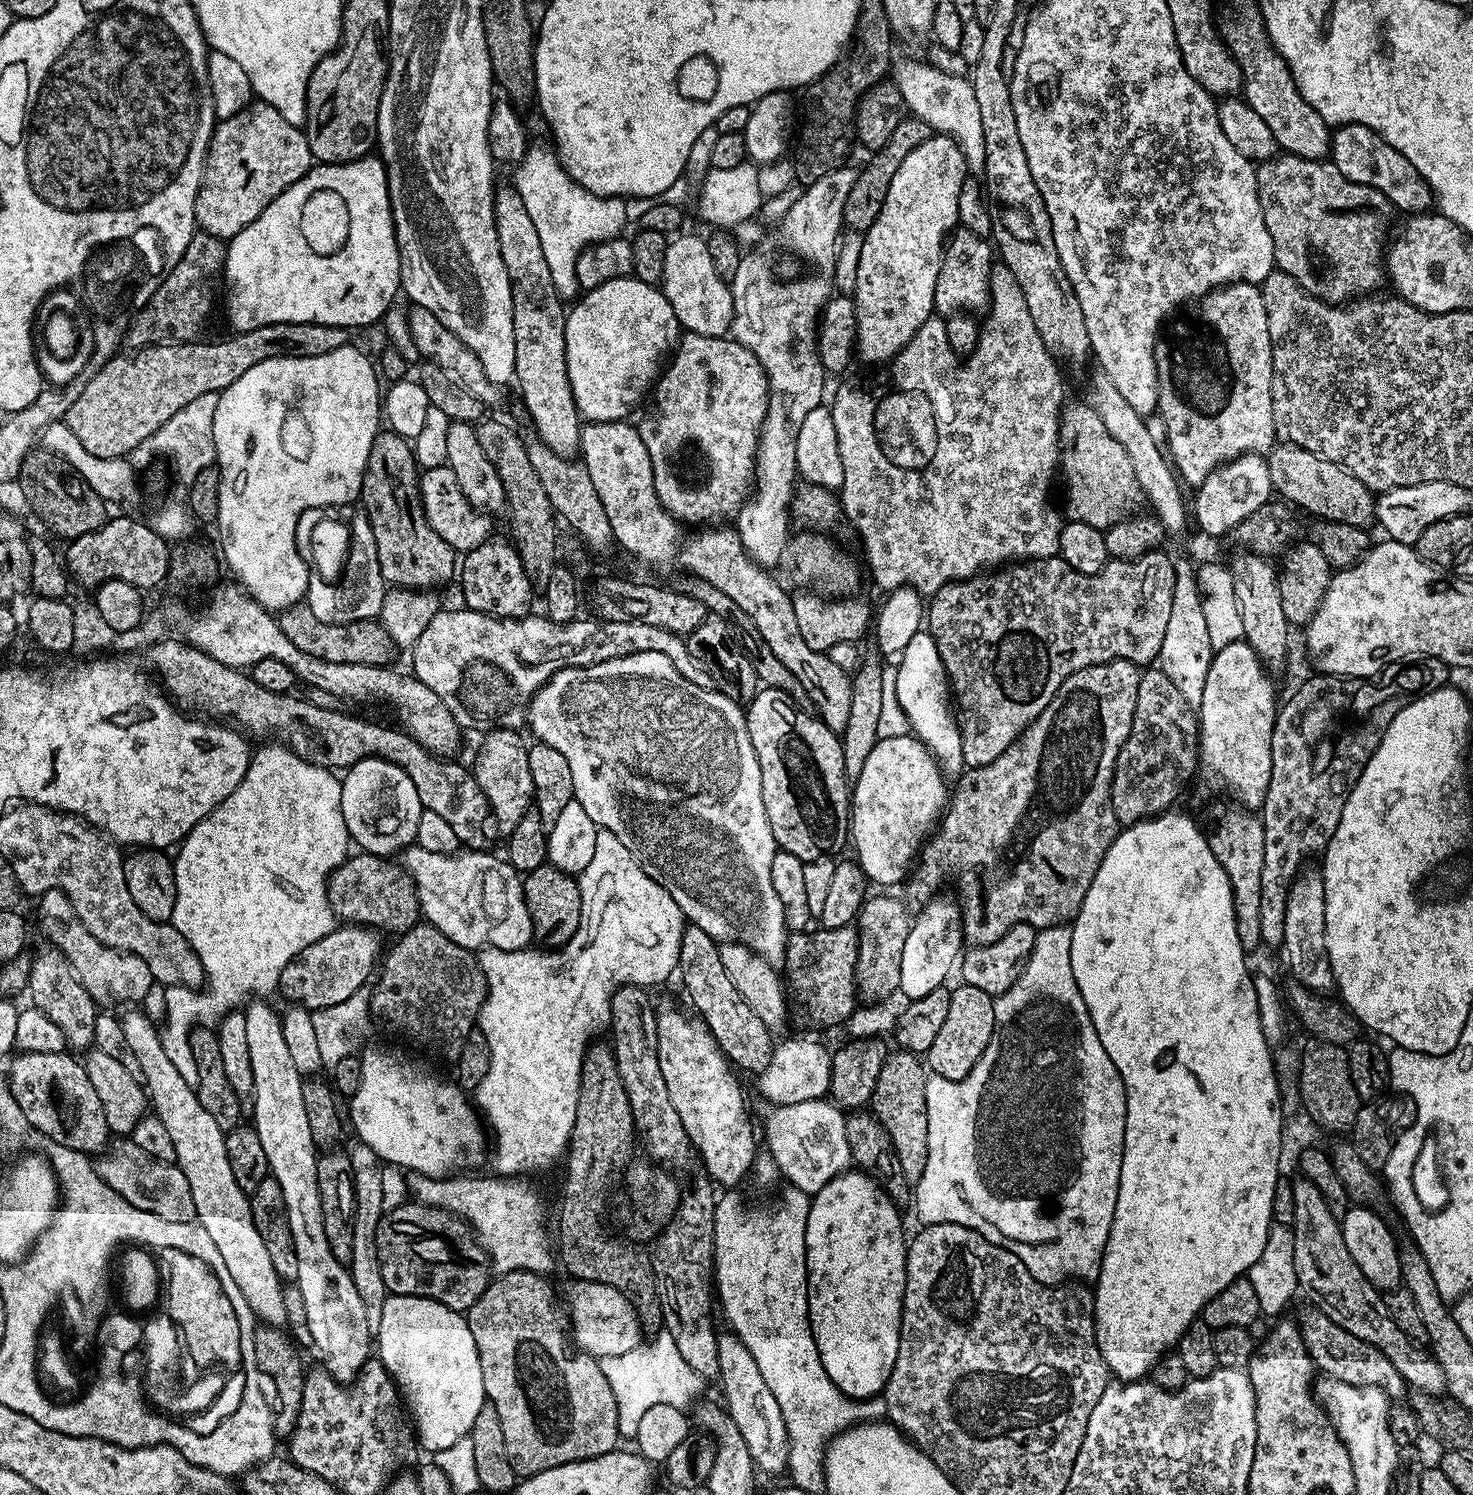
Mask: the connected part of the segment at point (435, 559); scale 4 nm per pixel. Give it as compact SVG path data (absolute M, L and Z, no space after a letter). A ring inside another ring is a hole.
M391 430L376 433L370 458L366 462L359 503L368 514L374 530L374 546L378 546L378 566L385 585L397 588L432 590L458 572L458 553L434 534L420 504L420 472L412 446Z

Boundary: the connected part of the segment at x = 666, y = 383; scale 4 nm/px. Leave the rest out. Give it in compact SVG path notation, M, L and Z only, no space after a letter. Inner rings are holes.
M684 332L679 337L674 355L655 385L652 405L644 421L638 424L654 470L654 490L665 512L675 520L688 526L724 522L728 515L738 513L741 504L749 499L754 484L756 445L768 409L768 393L768 376L758 358L746 346L724 336Z

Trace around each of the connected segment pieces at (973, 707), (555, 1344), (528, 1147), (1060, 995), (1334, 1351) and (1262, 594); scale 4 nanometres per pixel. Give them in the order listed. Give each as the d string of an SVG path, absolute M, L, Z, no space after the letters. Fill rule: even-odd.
M1164 550L1147 552L1137 560L1113 560L1108 564L1099 576L1087 576L1078 570L1074 570L1060 559L1059 555L1049 556L1046 560L1029 560L1016 562L1011 566L1001 567L999 570L988 570L983 574L971 576L968 580L951 580L950 583L941 586L938 591L931 593L930 603L926 608L926 630L934 638L938 646L938 654L944 663L944 669L948 675L951 695L954 697L955 707L958 709L958 723L960 725L960 737L962 738L962 758L965 769L981 768L1008 749L1015 740L1019 740L1027 728L1046 710L1046 706L1058 694L1058 686L1083 668L1105 664L1111 660L1129 660L1137 666L1148 666L1160 655L1160 647L1163 638L1166 637L1166 626L1169 625L1170 606L1173 605L1174 595L1174 566L1173 557L1164 553Z
M534 1272L502 1273L488 1281L488 1289L478 1297L474 1306L469 1308L466 1319L470 1326L470 1334L474 1334L474 1346L478 1346L478 1358L482 1362L482 1382L487 1403L498 1410L498 1419L502 1421L502 1434L506 1437L506 1450L510 1454L510 1462L514 1466L517 1477L523 1478L542 1474L542 1470L550 1470L550 1466L566 1466L566 1462L582 1462L586 1458L595 1458L607 1452L617 1451L616 1440L621 1439L618 1430L618 1410L614 1402L614 1390L610 1390L610 1382L606 1382L606 1374L602 1374L599 1359L585 1352L574 1342L572 1321L569 1313L556 1305L556 1292L548 1285L549 1277Z
M597 831L594 858L590 858L590 866L586 866L586 870L579 873L578 879L582 894L582 918L578 922L578 930L574 930L574 938L570 938L570 942L566 942L564 947L555 950L540 950L544 952L532 952L533 950L507 952L487 947L478 956L488 983L488 996L480 1011L478 1031L483 1034L490 1046L490 1070L486 1070L486 1078L482 1078L482 1082L474 1090L474 1104L482 1113L491 1135L492 1132L496 1135L496 1157L493 1158L492 1164L496 1167L493 1169L501 1176L518 1176L540 1172L543 1168L550 1167L559 1156L561 1159L565 1155L568 1142L572 1139L574 1114L578 1110L578 1090L582 1082L584 1055L588 1053L590 1041L599 1037L596 1035L603 1028L605 1031L612 1023L612 1011L610 1010L612 993L618 991L623 984L638 984L642 988L651 989L652 984L660 984L663 980L670 979L672 972L674 976L680 966L680 947L682 946L682 934L686 927L684 912L678 906L678 902L674 902L671 894L661 884L654 882L654 878L650 878L650 874L646 874L646 870L642 870L642 866L630 854L630 850L622 842L622 838L618 838L613 832Z
M1056 924L1052 928L1037 931L1034 950L1020 971L1018 982L1010 986L1000 996L995 997L994 1034L974 1070L961 1080L947 1080L941 1076L932 1076L926 1082L926 1106L928 1107L928 1153L926 1170L922 1178L914 1185L914 1204L916 1216L921 1225L957 1224L973 1228L987 1240L1010 1250L1030 1270L1038 1282L1092 1282L1100 1275L1100 1263L1104 1257L1104 1247L1110 1234L1114 1218L1114 1206L1118 1202L1118 1186L1122 1174L1122 1154L1124 1153L1124 1135L1126 1134L1126 1090L1118 1074L1118 1066L1110 1062L1094 1022L1082 1002L1078 982L1074 982L1074 970L1070 970L1071 927Z
M1307 1306L1300 1312L1299 1319L1302 1321L1302 1331L1304 1333L1304 1345L1312 1356L1312 1363L1317 1369L1320 1368L1325 1377L1346 1382L1350 1386L1374 1386L1380 1388L1390 1398L1400 1398L1403 1392L1406 1392L1406 1385L1402 1374L1394 1370L1394 1362L1382 1354L1374 1346L1362 1342L1362 1338L1354 1338L1342 1326L1330 1322L1326 1314L1322 1314L1315 1306ZM1304 1319L1304 1320L1303 1320Z
M1240 554L1240 557L1230 564L1235 597L1242 616L1243 639L1256 651L1257 656L1269 665L1280 664L1287 658L1288 631L1290 631L1286 614L1282 614L1278 572L1272 563L1271 559L1263 556Z

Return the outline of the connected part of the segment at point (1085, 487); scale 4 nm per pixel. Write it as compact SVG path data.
M1080 400L1076 404L1067 403L1060 415L1059 440L1062 441L1064 436L1068 436L1068 456L1061 459L1068 464L1068 472L1065 477L1072 480L1072 508L1064 512L1069 521L1084 522L1100 531L1108 531L1113 525L1120 520L1125 519L1128 514L1126 508L1136 505L1139 500L1143 499L1143 492L1140 484L1134 474L1133 462L1126 450L1118 442L1114 441L1114 436L1106 430L1106 426L1099 418L1098 412L1094 411L1085 401Z

